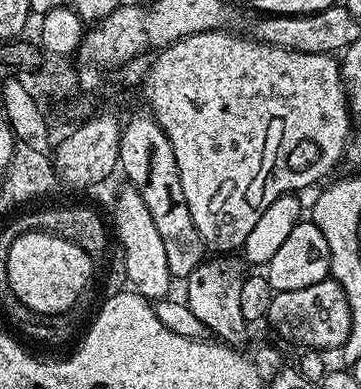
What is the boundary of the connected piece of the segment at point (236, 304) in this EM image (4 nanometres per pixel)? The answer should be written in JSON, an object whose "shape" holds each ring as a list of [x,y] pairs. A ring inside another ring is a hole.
{"shape":[[[214,255],[204,259],[201,265],[185,279],[185,301],[197,319],[224,345],[244,349],[250,342],[249,323],[243,318],[240,309],[241,287],[247,275],[244,261],[234,255]],[[245,267],[245,268],[244,268]]]}

